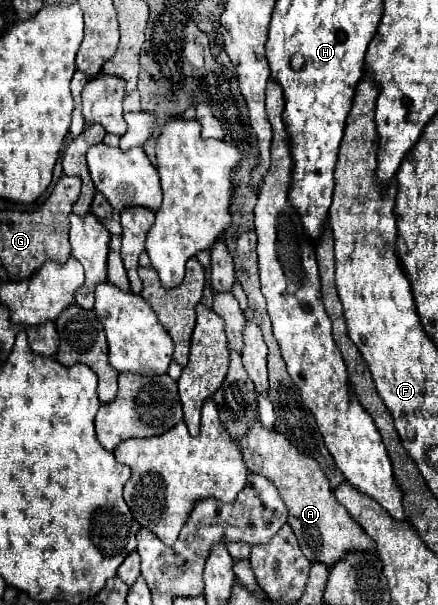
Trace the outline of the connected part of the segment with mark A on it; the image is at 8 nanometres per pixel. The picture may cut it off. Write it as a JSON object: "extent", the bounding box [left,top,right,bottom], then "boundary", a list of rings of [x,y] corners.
{"extent":[239,422,377,568],"boundary":[[[259,422],[251,426],[251,432],[247,432],[247,436],[239,442],[239,448],[249,472],[265,476],[279,490],[289,508],[289,526],[293,528],[303,554],[311,562],[323,562],[331,568],[345,558],[347,552],[377,552],[375,542],[335,500],[321,466],[313,458],[303,456],[283,434],[275,430],[267,432]]]}

